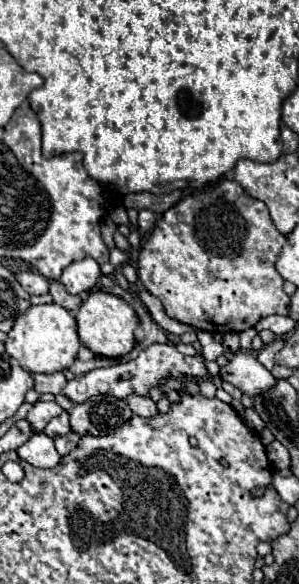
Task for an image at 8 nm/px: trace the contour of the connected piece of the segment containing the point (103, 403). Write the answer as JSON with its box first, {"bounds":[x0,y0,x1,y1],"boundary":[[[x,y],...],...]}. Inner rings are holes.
{"bounds":[69,395,133,437],"boundary":[[[109,395],[91,397],[85,403],[73,405],[73,409],[69,409],[71,429],[79,435],[93,435],[93,437],[111,435],[131,417],[133,411],[129,409],[127,401]]]}

